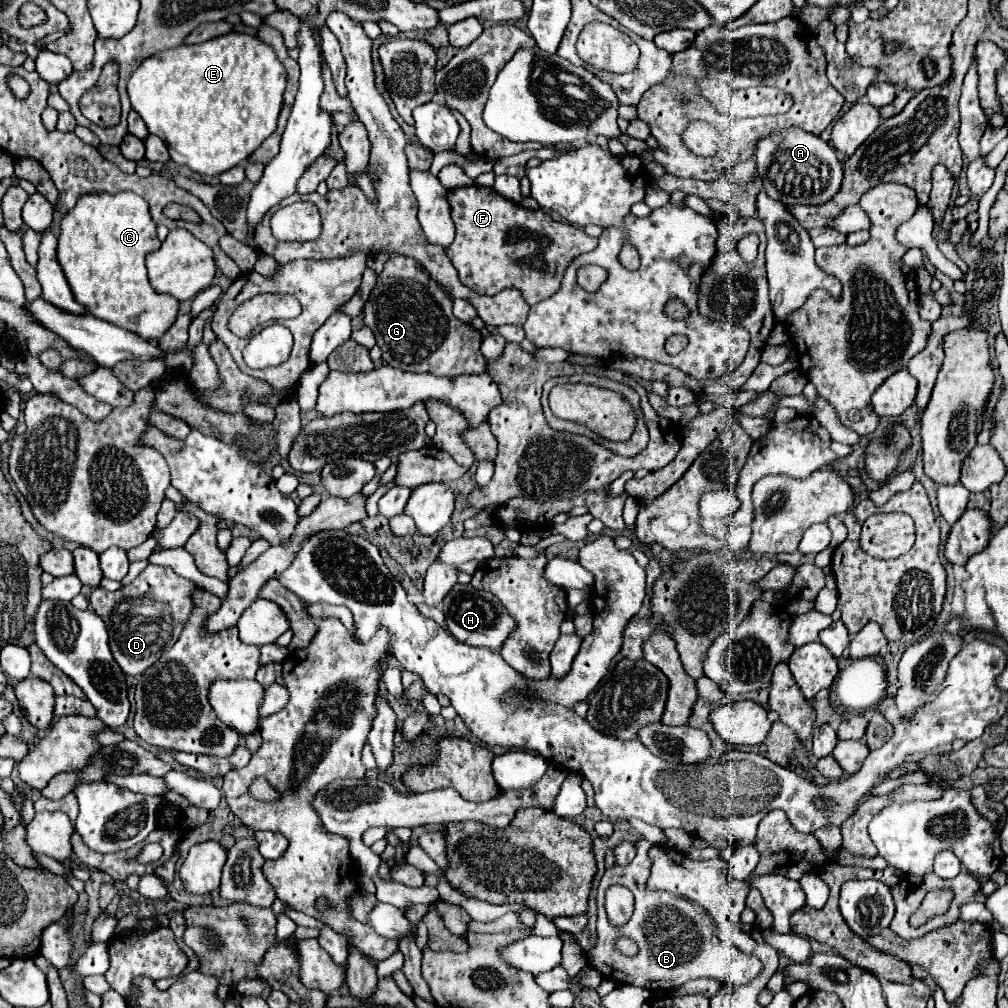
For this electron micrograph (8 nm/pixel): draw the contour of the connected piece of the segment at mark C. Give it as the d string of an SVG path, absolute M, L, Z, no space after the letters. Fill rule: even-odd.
M84 195L62 219L62 233L58 237L58 263L70 283L76 301L82 303L90 315L124 327L142 339L156 341L166 333L178 315L178 301L154 293L148 283L144 259L158 247L160 241L156 237L156 225L148 213L148 203L140 195Z

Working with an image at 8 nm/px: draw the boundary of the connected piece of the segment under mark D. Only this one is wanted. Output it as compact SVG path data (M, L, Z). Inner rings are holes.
M148 565L130 585L114 593L92 591L90 605L106 623L112 655L126 675L140 675L176 643L192 611L190 593L194 587L192 581L176 575L170 567Z

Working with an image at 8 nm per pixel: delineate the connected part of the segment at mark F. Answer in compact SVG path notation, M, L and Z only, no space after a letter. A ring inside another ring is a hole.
M470 185L450 189L448 201L456 225L456 239L446 253L460 281L478 295L496 295L506 287L516 287L528 305L536 305L556 293L568 261L598 245L598 239L586 235L584 229L554 221L542 209L524 209L492 187Z

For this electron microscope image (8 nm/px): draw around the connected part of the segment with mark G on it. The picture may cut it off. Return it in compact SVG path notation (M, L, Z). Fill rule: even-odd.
M388 253L388 257L364 309L364 325L374 333L376 345L382 349L382 361L404 371L444 377L484 373L488 359L480 353L482 335L454 317L452 297L446 289L420 263L396 253Z

